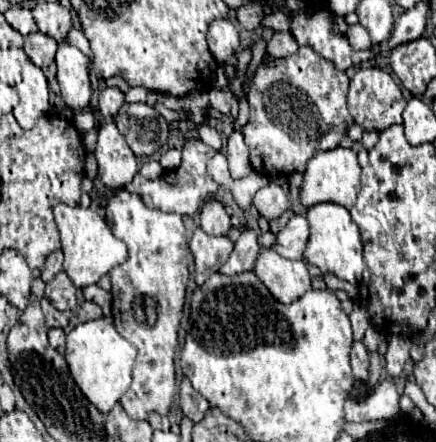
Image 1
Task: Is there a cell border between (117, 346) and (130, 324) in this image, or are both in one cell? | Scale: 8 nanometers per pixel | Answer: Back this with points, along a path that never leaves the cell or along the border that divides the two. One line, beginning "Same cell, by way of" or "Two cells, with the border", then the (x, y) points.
Two cells, with the border (112, 317), (116, 331), (124, 339), (133, 343), (137, 349), (132, 384), (129, 391), (122, 395), (118, 405)

